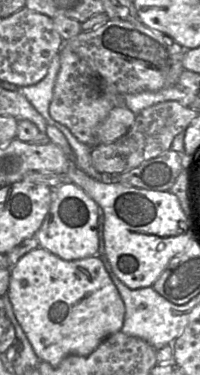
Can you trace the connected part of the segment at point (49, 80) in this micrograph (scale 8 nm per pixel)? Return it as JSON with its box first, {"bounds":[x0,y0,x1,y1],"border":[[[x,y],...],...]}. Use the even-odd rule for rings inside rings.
{"bounds":[18,55,71,133],"border":[[[56,55],[51,61],[47,75],[40,82],[31,86],[18,87],[18,92],[27,98],[37,112],[46,120],[47,124],[55,124],[58,127],[60,125],[71,133],[66,126],[55,121],[49,113],[49,105],[53,97],[53,89],[59,68],[60,58],[59,55]]]}

